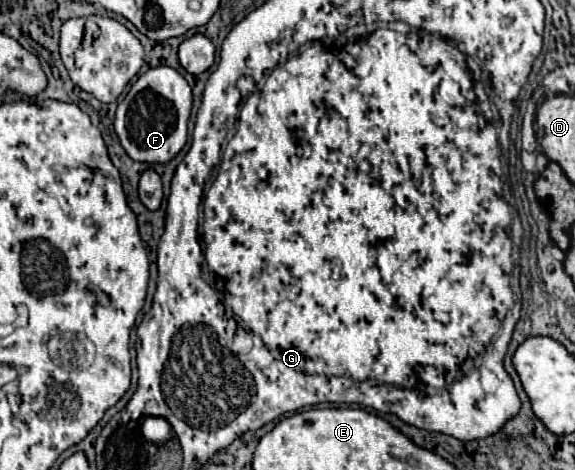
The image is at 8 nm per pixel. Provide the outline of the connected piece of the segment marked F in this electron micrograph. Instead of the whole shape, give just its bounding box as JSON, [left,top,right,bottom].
[114,66,192,164]

